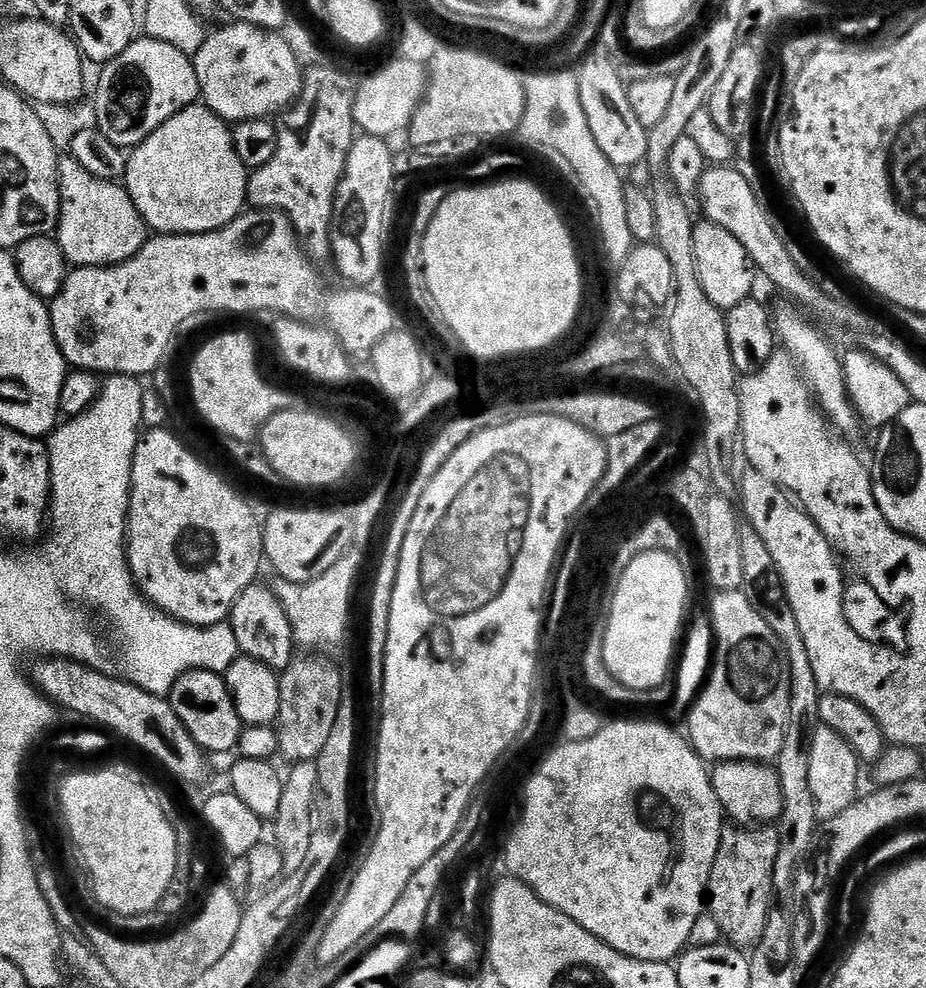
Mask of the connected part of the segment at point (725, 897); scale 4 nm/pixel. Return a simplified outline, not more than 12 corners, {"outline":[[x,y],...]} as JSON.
{"outline":[[728,826],[707,911],[733,946],[774,911],[780,833]]}

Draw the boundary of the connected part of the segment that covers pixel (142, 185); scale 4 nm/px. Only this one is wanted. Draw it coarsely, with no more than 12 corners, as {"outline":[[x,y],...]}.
{"outline":[[209,108],[131,149],[122,184],[153,233],[245,211],[249,169]]}

